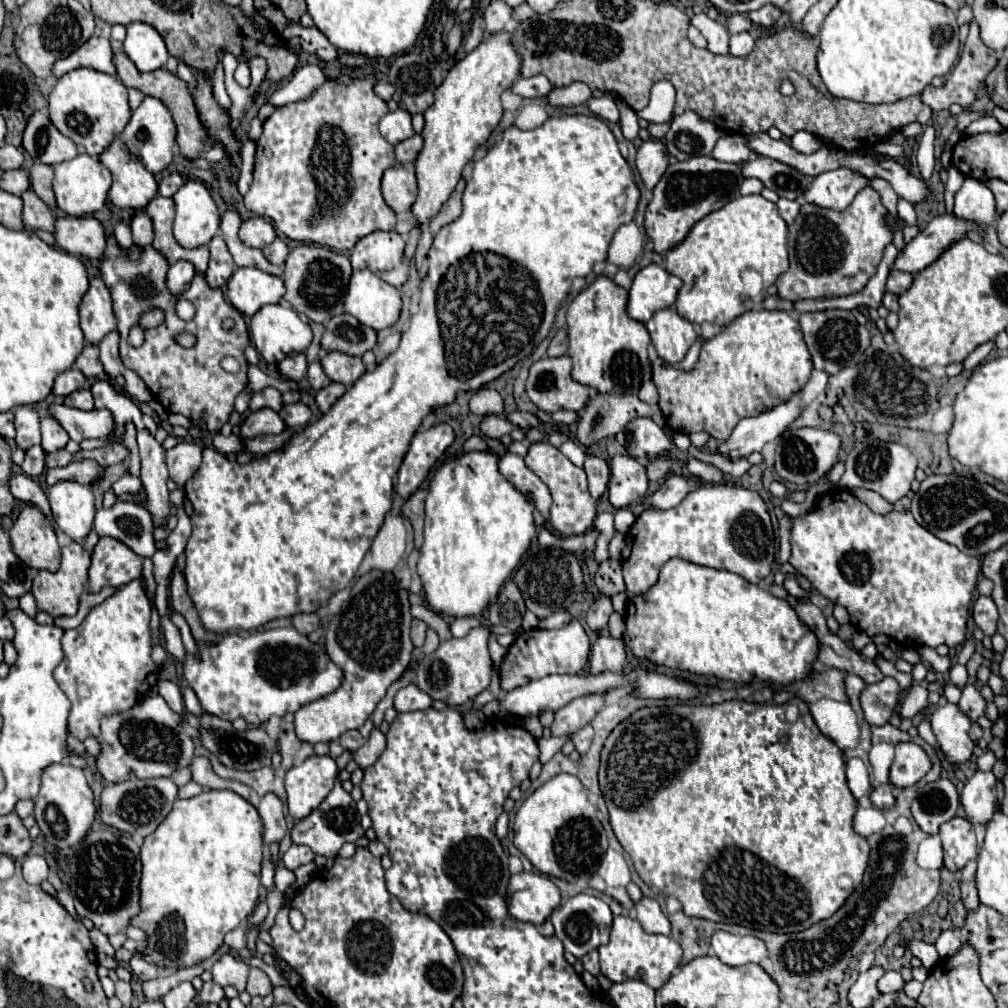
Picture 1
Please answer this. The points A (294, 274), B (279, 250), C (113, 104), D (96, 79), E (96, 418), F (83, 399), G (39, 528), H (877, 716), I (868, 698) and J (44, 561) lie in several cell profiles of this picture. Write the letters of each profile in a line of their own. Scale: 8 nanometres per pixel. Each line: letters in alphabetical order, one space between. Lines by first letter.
A
B
C D
E
F
G J
H I

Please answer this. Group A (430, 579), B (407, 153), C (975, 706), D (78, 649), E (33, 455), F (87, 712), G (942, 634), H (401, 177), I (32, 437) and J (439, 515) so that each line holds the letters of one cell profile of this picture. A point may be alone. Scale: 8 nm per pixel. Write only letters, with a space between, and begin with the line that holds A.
A J
B
C
D F
E
G
H
I

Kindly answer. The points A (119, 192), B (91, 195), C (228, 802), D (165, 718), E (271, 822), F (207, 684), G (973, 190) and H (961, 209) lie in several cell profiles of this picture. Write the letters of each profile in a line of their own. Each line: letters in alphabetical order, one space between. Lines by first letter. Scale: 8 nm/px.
A
B
C
D
E
F
G H

